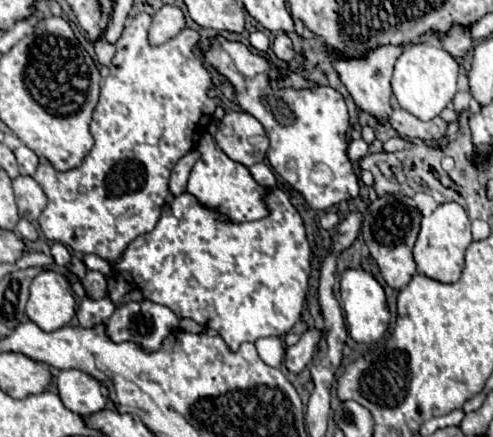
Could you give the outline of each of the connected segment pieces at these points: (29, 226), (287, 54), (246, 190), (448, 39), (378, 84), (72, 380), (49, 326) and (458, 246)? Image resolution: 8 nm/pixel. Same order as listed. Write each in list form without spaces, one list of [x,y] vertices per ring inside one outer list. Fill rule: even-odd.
[[[21,218],[15,228],[17,234],[19,234],[23,239],[28,241],[34,241],[38,238],[38,232],[31,222]]]
[[[277,34],[275,40],[273,40],[273,52],[279,60],[285,60],[285,62],[291,62],[295,58],[295,50],[293,50],[293,44],[291,44],[291,38],[287,34]]]
[[[205,134],[201,138],[199,152],[201,152],[201,158],[197,160],[197,164],[193,166],[193,170],[189,174],[189,182],[187,182],[185,192],[195,196],[195,200],[201,206],[217,210],[219,214],[227,216],[235,224],[261,220],[261,218],[269,216],[269,208],[265,204],[267,190],[255,182],[255,178],[251,176],[251,172],[243,164],[231,160],[221,148],[217,148],[211,134]]]
[[[453,26],[449,30],[447,36],[441,38],[441,46],[453,56],[453,58],[465,58],[467,52],[471,50],[473,46],[473,40],[471,40],[471,34],[467,28],[463,26]]]
[[[381,46],[373,52],[367,54],[367,58],[361,58],[361,60],[343,60],[343,58],[333,58],[333,68],[337,70],[341,82],[347,86],[349,94],[353,96],[355,104],[371,114],[377,122],[381,124],[387,124],[389,122],[389,112],[393,110],[391,108],[391,74],[393,74],[393,66],[395,66],[395,60],[399,58],[401,54],[401,48],[399,46]]]
[[[63,370],[57,376],[57,386],[65,408],[81,416],[103,410],[109,398],[105,384],[81,370]]]
[[[53,270],[37,274],[31,284],[25,314],[45,332],[67,326],[75,316],[75,298],[67,278]]]
[[[439,204],[437,210],[421,220],[421,230],[417,236],[417,242],[413,246],[413,258],[417,262],[417,272],[423,276],[429,276],[439,282],[457,282],[463,272],[463,254],[467,246],[471,244],[471,220],[467,212],[455,204]]]

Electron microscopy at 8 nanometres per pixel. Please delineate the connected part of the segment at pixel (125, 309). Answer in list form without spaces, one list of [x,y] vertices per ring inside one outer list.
[[[137,300],[137,302],[125,302],[115,308],[113,316],[107,322],[107,334],[113,342],[135,342],[147,352],[155,352],[161,348],[161,342],[171,332],[179,330],[179,318],[165,306],[153,304],[151,300]]]

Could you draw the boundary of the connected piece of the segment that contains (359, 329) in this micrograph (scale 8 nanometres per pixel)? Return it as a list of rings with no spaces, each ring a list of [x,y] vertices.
[[[345,270],[341,276],[341,298],[343,298],[343,310],[345,310],[345,322],[349,328],[349,336],[355,342],[365,342],[365,344],[373,344],[379,342],[391,322],[391,314],[387,308],[387,300],[385,300],[385,292],[381,288],[381,284],[373,278],[373,274],[365,272],[365,270]]]

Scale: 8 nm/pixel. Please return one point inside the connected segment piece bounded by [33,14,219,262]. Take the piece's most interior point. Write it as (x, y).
(154, 106)

